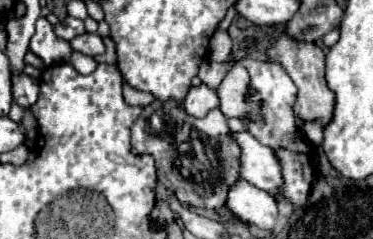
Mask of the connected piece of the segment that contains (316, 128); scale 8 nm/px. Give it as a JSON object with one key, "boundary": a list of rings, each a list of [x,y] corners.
{"boundary":[[[305,120],[301,124],[301,132],[305,132],[305,140],[309,140],[309,144],[319,146],[323,142],[323,122],[321,120]]]}

